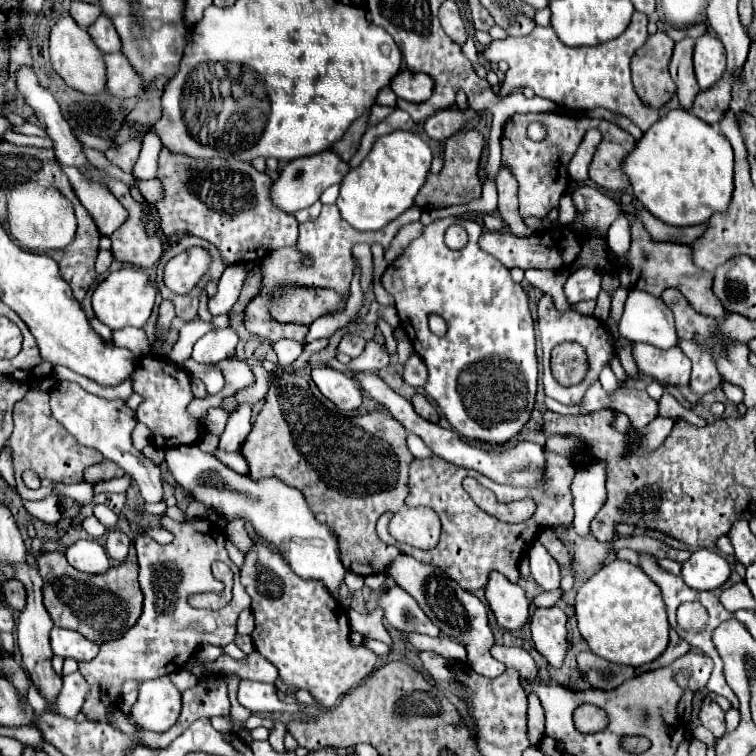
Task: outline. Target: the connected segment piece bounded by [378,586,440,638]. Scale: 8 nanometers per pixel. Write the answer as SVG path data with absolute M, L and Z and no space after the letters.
M398 586L382 590L378 596L378 608L384 612L386 622L400 632L418 632L426 636L438 636L440 630L422 612L418 602Z

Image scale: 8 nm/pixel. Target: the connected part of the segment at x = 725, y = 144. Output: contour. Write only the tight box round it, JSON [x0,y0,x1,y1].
[624,110,734,226]

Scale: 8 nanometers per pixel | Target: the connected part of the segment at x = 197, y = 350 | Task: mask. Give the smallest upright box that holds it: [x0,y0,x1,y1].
[192,328,238,364]

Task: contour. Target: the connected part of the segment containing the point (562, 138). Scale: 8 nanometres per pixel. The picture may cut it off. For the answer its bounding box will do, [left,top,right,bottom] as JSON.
[502,112,592,218]

